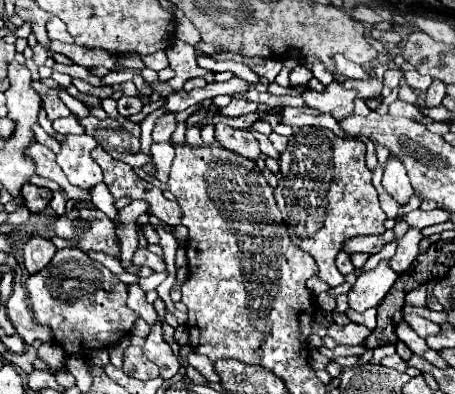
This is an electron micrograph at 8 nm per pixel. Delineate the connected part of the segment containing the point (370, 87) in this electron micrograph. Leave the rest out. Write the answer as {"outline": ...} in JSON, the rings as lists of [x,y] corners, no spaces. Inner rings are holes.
{"outline":[[[372,77],[372,79],[346,79],[344,87],[356,89],[362,99],[380,97],[380,93],[382,93],[382,81],[378,77]]]}

